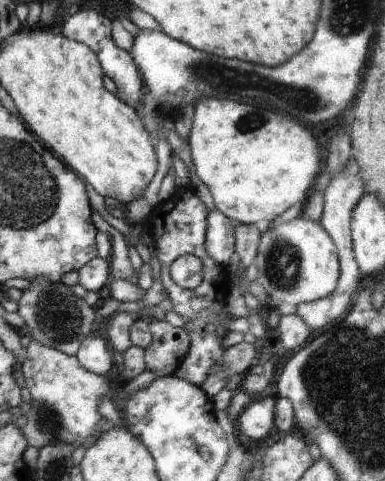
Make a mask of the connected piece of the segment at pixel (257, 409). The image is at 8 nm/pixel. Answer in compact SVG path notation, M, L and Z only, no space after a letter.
M268 397L254 400L246 407L240 417L240 430L250 439L266 437L275 426L276 398Z

